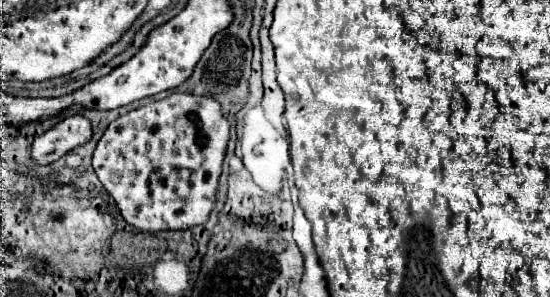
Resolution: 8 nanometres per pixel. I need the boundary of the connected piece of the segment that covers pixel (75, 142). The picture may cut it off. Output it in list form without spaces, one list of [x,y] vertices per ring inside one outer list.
[[[80,113],[63,117],[41,137],[33,141],[33,159],[39,165],[49,165],[73,151],[79,145],[85,145],[91,139],[91,121]]]

